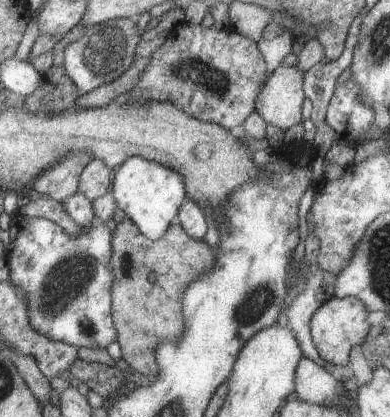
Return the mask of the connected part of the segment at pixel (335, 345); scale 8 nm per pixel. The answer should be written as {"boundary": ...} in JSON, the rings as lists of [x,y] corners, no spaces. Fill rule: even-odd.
{"boundary":[[[330,298],[326,300],[310,318],[310,336],[312,344],[318,350],[320,360],[326,364],[340,364],[344,368],[350,366],[348,354],[354,344],[362,344],[364,336],[370,330],[370,322],[366,320],[366,306],[358,298]]]}

